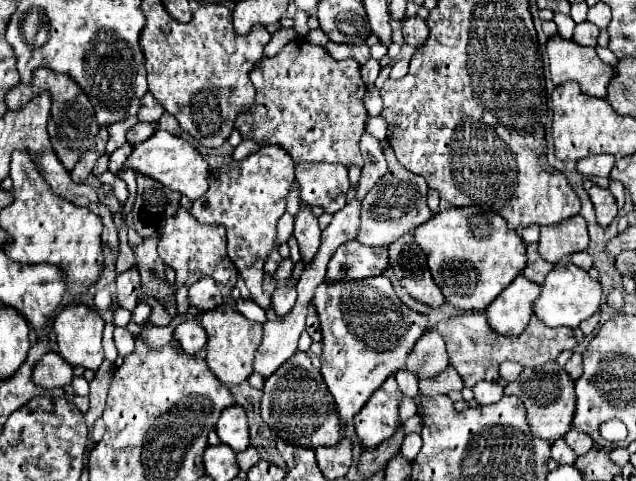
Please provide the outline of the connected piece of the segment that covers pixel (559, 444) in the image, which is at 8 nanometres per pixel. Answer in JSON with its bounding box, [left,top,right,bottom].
[552,439,576,465]

